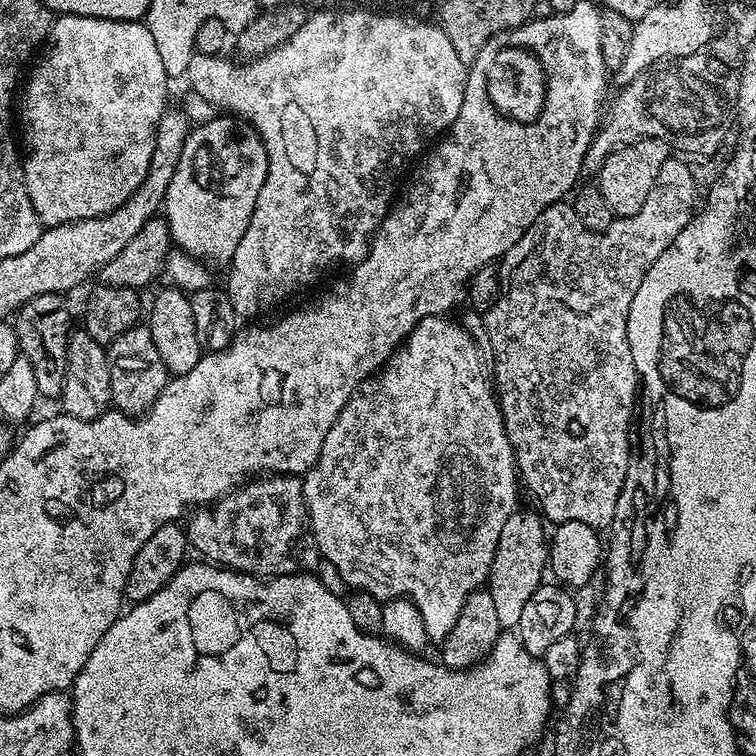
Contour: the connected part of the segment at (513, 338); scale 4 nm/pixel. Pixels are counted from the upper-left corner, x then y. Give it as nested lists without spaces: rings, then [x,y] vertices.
[[[670,158],[662,166],[646,202],[642,206],[642,210],[638,210],[638,214],[613,219],[612,225],[605,232],[592,232],[578,218],[571,203],[551,204],[546,206],[546,210],[542,210],[542,214],[538,214],[538,218],[534,218],[534,222],[528,227],[526,234],[522,234],[522,238],[518,238],[518,242],[514,242],[514,246],[510,246],[510,250],[504,253],[499,261],[502,291],[493,302],[492,308],[483,313],[483,317],[484,336],[486,341],[488,340],[489,346],[492,347],[490,376],[494,381],[494,392],[498,397],[500,417],[504,419],[504,422],[518,422],[518,418],[522,418],[522,416],[530,418],[532,404],[542,402],[542,404],[550,404],[550,408],[552,408],[552,404],[562,404],[562,410],[568,410],[568,408],[564,408],[564,404],[572,404],[572,436],[578,436],[578,430],[580,430],[580,438],[576,438],[576,442],[572,442],[574,444],[572,450],[574,450],[576,464],[580,464],[584,468],[584,478],[580,482],[576,482],[576,486],[574,486],[574,496],[570,496],[570,502],[568,502],[568,514],[552,514],[551,523],[553,525],[582,522],[591,528],[604,530],[611,525],[614,510],[618,510],[618,494],[622,494],[622,486],[626,482],[630,463],[628,427],[632,424],[632,411],[635,408],[637,411],[638,408],[638,377],[634,366],[634,354],[630,354],[630,342],[628,341],[630,302],[634,302],[634,294],[638,294],[638,286],[642,286],[642,278],[646,278],[646,270],[650,270],[654,261],[668,249],[670,242],[674,242],[674,238],[678,238],[680,231],[690,223],[694,215],[692,206],[696,202],[696,176],[682,161],[676,159],[680,158]]]

